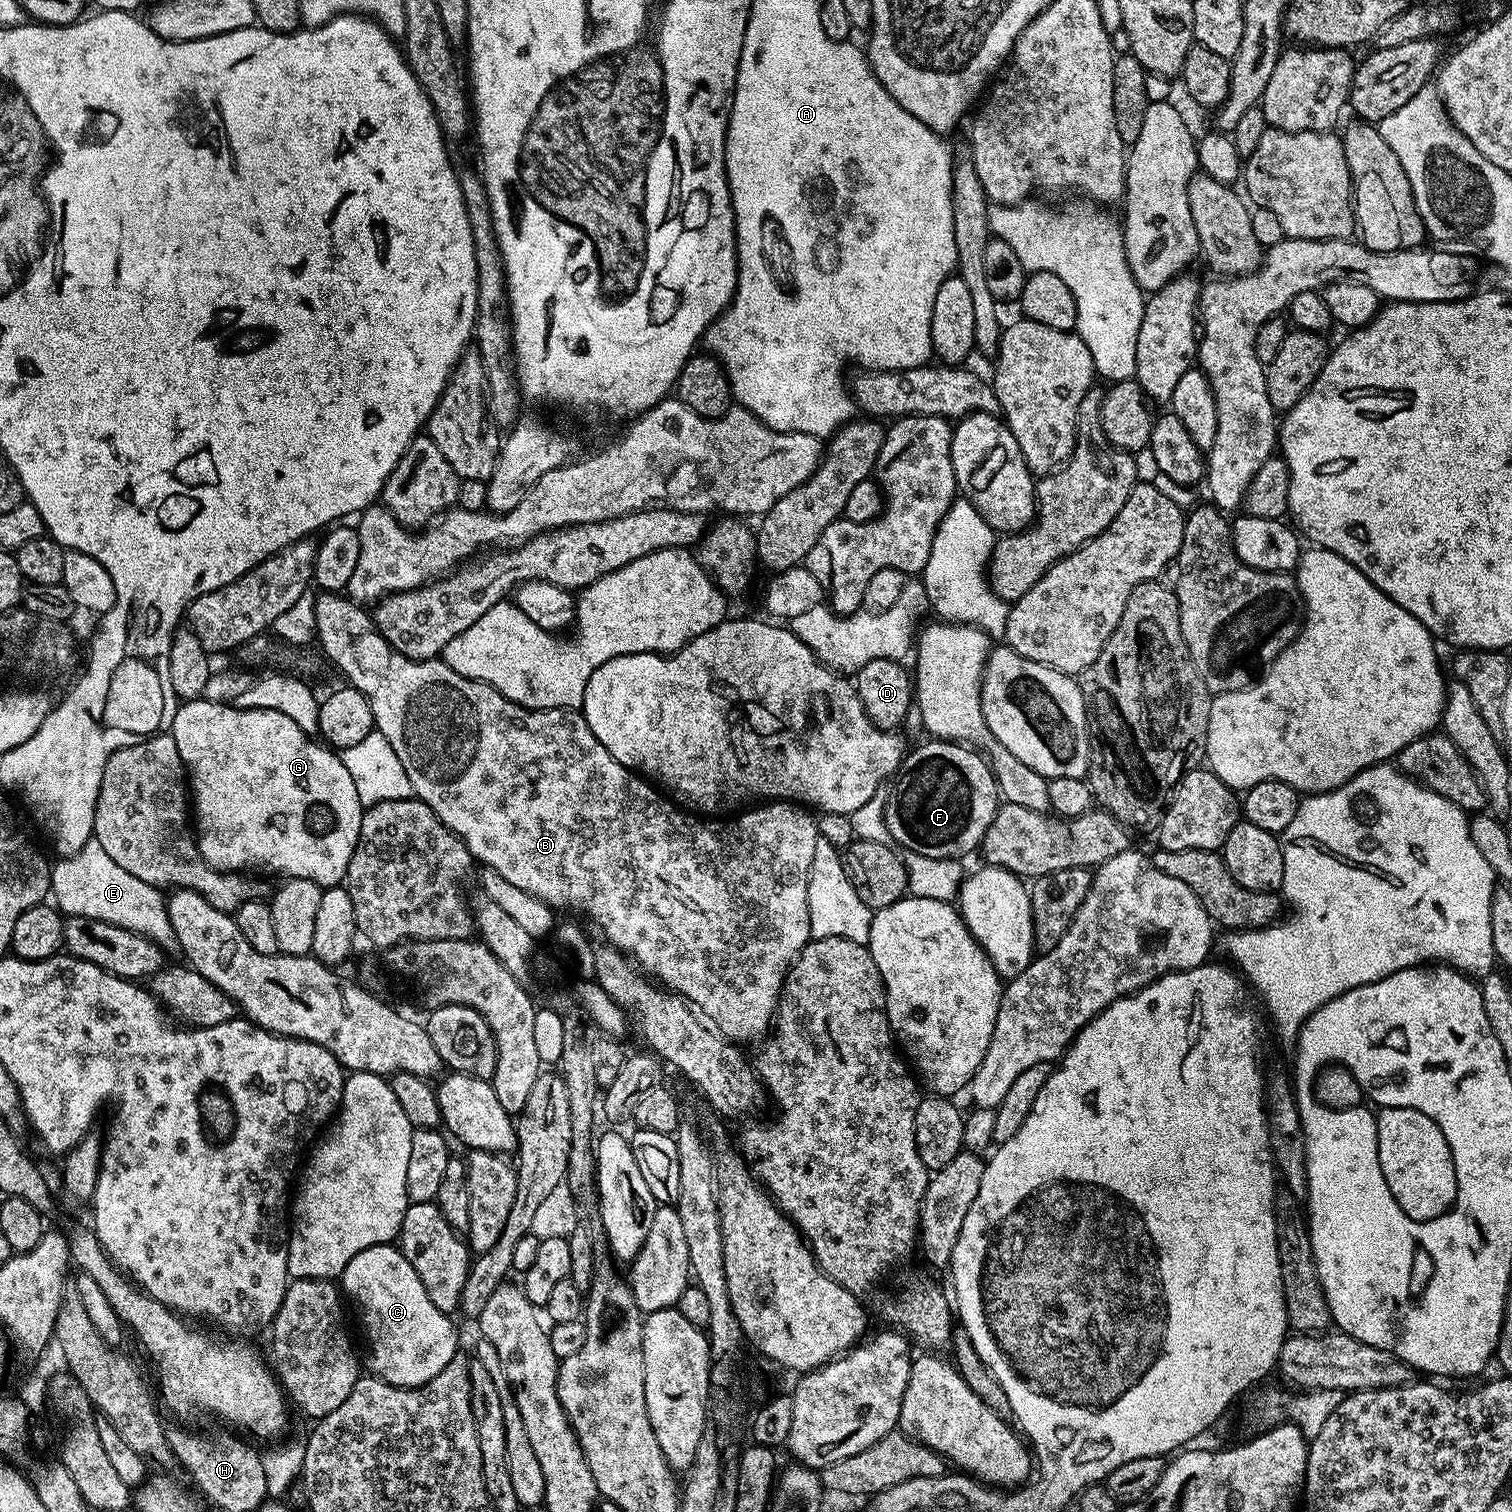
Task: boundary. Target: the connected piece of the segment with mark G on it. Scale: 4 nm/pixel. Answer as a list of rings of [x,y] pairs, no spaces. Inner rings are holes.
[[[201,698],[185,700],[177,707],[170,734],[178,746],[178,754],[184,763],[187,783],[190,785],[190,800],[194,805],[194,835],[196,845],[200,847],[202,858],[212,868],[220,872],[238,872],[241,874],[264,874],[273,872],[279,878],[293,880],[309,880],[319,888],[335,888],[345,883],[350,858],[354,854],[354,846],[358,842],[358,834],[364,817],[364,805],[358,798],[358,790],[354,786],[354,778],[350,778],[350,770],[340,760],[339,755],[331,747],[323,743],[315,744],[313,737],[304,732],[294,718],[282,714],[278,710],[242,710],[231,703],[219,704],[216,700]]]

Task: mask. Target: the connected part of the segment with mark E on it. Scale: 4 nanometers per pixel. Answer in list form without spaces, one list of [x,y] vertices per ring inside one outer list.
[[[95,838],[88,840],[78,854],[57,859],[51,869],[50,896],[65,917],[89,916],[110,922],[150,938],[165,950],[175,945],[176,935],[170,926],[165,893],[152,884],[142,882],[142,878],[134,878],[134,874],[122,870],[122,866],[118,866],[118,862],[114,862],[114,858],[102,850]]]

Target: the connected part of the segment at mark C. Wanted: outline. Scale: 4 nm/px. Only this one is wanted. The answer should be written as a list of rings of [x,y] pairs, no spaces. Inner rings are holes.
[[[379,1244],[354,1254],[338,1280],[343,1295],[350,1304],[352,1299],[364,1323],[369,1344],[366,1368],[371,1375],[399,1388],[417,1388],[430,1382],[446,1367],[446,1362],[458,1355],[453,1317],[430,1302],[422,1278],[414,1274],[414,1266],[406,1262],[399,1247]]]

